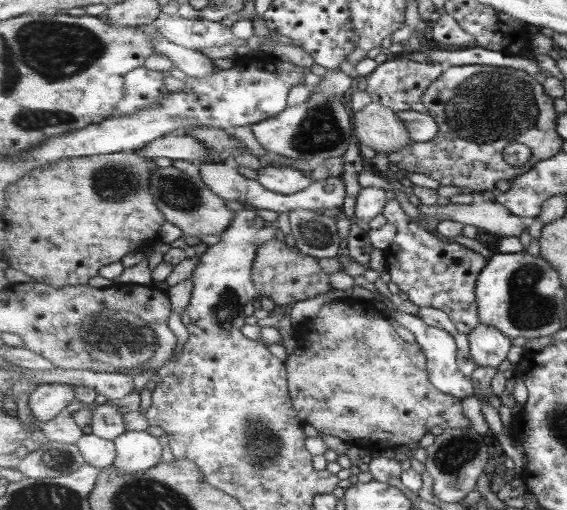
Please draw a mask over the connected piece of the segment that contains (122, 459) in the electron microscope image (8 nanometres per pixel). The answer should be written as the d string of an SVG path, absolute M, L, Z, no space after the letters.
M126 432L115 440L118 459L114 466L123 474L138 474L156 468L164 458L164 446L150 432Z

